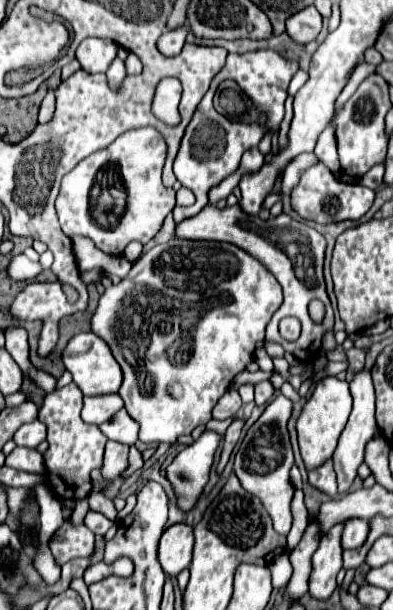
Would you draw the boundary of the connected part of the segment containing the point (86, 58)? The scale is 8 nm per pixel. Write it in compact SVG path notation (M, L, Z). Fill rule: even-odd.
M86 38L76 50L76 58L78 58L82 70L86 70L90 74L106 72L110 62L116 58L116 44L112 40Z

